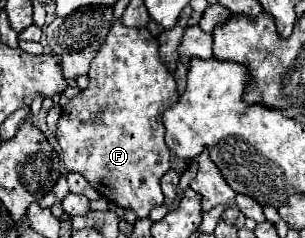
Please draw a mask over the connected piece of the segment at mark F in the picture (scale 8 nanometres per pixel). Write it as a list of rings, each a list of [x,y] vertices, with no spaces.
[[[117,21],[103,47],[91,61],[89,87],[69,101],[63,115],[59,117],[59,145],[63,149],[63,163],[67,171],[81,173],[103,197],[119,203],[121,207],[133,209],[137,217],[147,217],[149,211],[163,203],[163,191],[159,179],[171,169],[171,151],[165,145],[165,127],[161,123],[163,111],[173,107],[179,99],[175,79],[171,71],[161,63],[157,51],[157,37],[147,29],[131,29]]]

